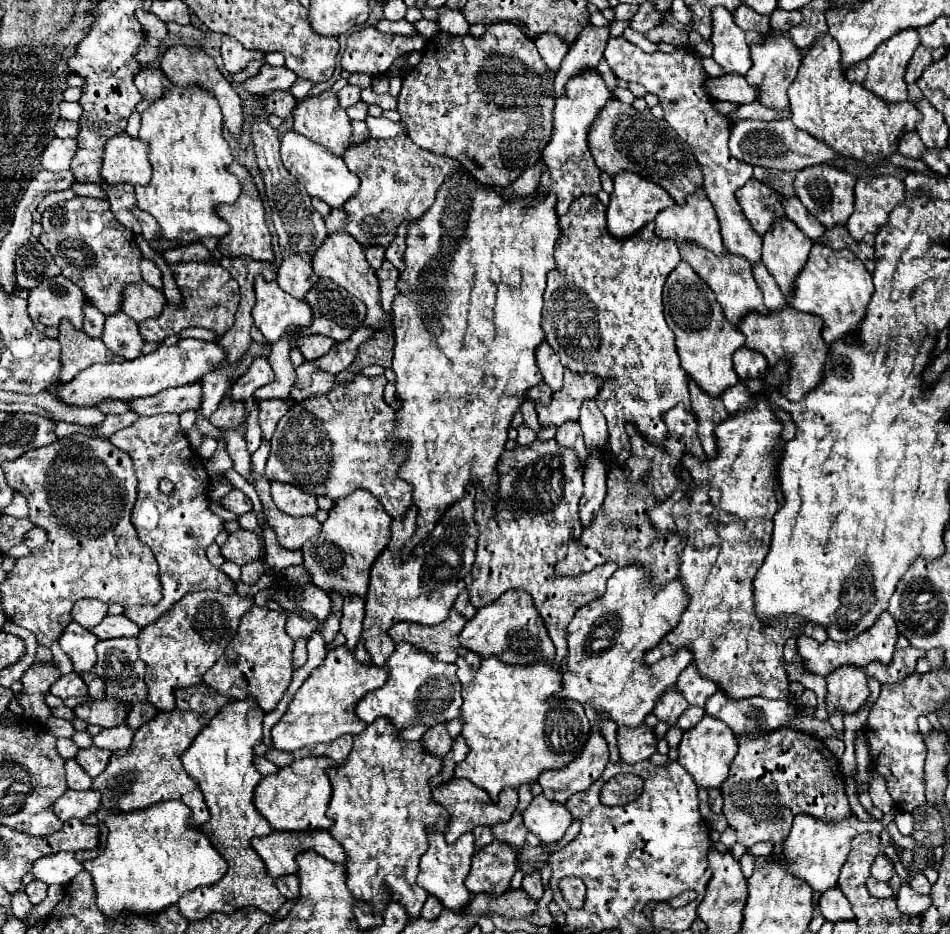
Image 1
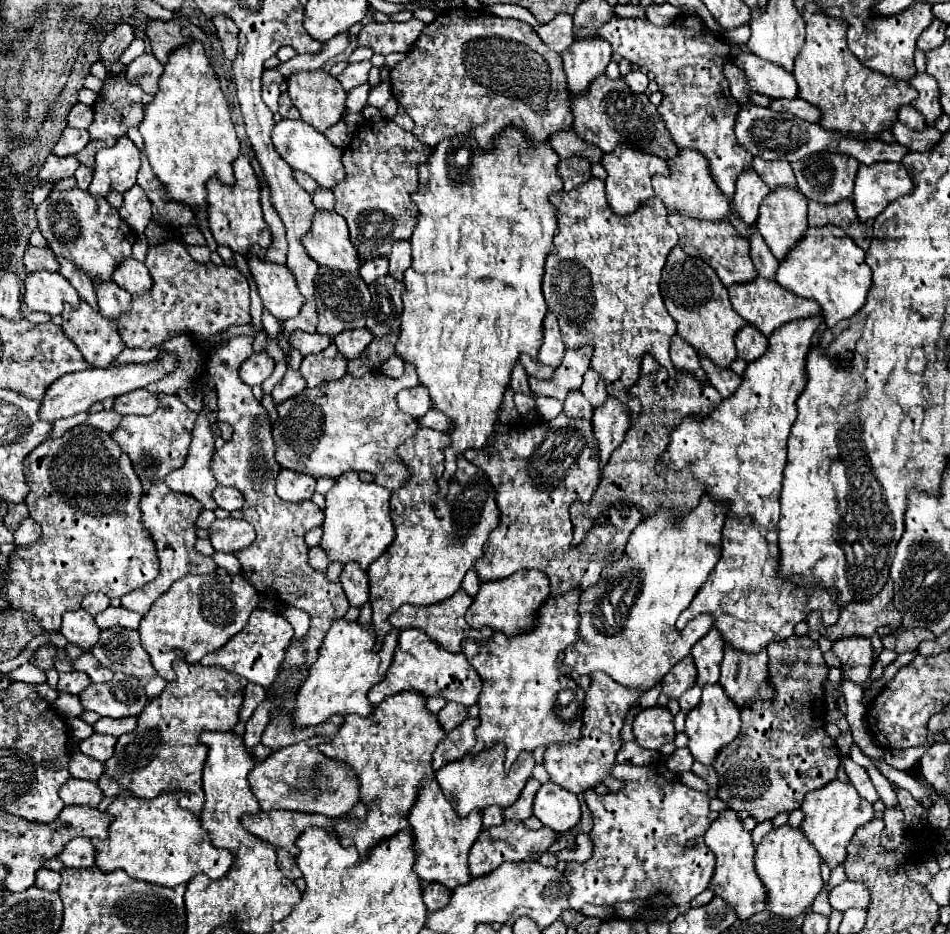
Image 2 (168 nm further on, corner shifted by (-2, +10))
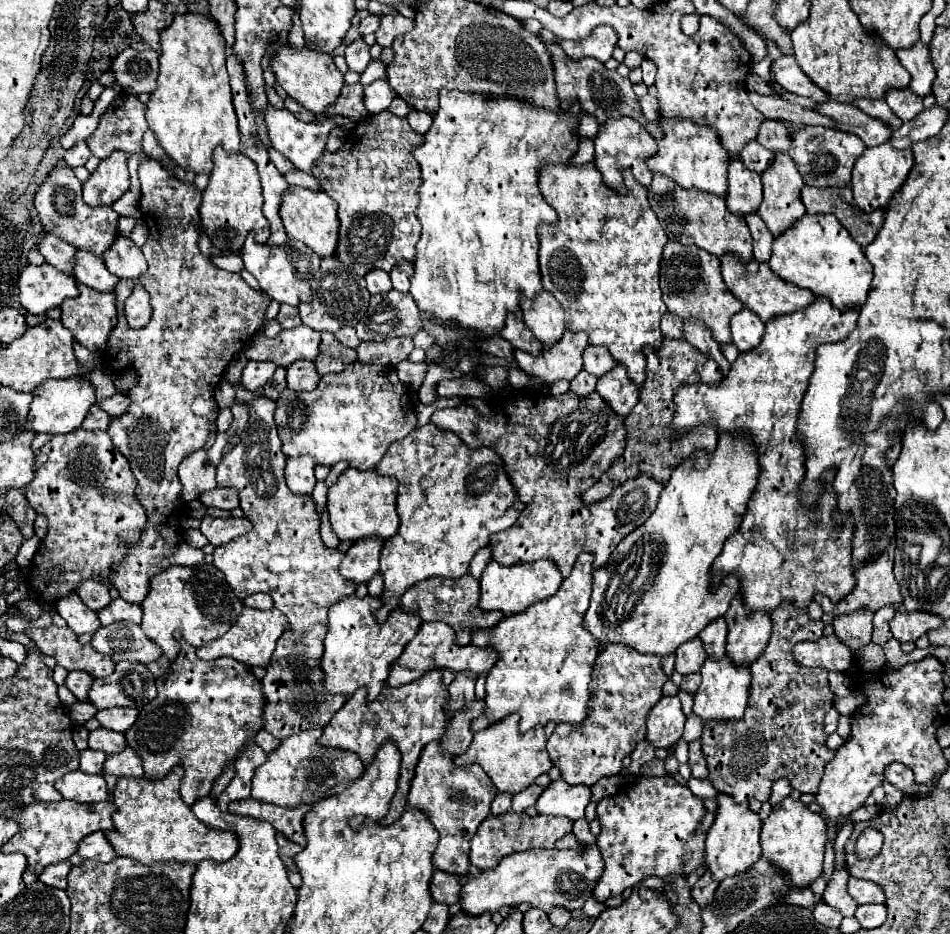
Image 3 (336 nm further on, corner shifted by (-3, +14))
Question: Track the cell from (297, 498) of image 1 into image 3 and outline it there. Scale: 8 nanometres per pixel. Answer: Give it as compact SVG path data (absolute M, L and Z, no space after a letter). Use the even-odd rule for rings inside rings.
M306 455L298 459L288 459L286 473L284 473L288 489L296 495L312 495L312 489L316 485L314 467L316 463L312 461L312 457L306 457Z

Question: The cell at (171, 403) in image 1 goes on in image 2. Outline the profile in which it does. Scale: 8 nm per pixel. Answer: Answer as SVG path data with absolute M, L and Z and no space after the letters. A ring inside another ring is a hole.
M135 389L133 393L117 397L111 409L121 415L151 415L157 409L157 395L147 389Z

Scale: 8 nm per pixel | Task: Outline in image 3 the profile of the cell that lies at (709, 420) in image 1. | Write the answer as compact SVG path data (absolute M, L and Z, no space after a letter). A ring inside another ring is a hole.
M666 313L662 317L660 329L662 329L664 337L668 337L668 339L684 339L684 329L682 327L684 327L684 321L680 317L674 317L670 313Z

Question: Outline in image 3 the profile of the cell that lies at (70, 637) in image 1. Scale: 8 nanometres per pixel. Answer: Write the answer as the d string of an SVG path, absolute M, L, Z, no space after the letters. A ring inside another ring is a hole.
M78 595L76 597L66 597L64 601L56 601L56 611L60 613L60 617L68 623L68 627L76 635L94 633L100 627L96 611L90 611Z

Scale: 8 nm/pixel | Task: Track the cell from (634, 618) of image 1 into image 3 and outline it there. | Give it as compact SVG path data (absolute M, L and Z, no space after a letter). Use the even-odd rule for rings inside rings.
M720 437L718 447L710 457L706 457L706 453L698 453L698 457L690 457L690 461L682 461L682 465L678 465L678 469L674 469L674 473L670 477L670 483L664 487L664 491L658 499L656 511L646 519L644 525L640 525L624 541L620 541L620 545L614 549L614 553L610 555L610 561L604 565L604 569L594 573L594 589L592 589L592 597L590 597L590 607L584 615L582 625L598 639L600 645L622 643L622 645L628 645L628 647L636 649L638 653L650 653L650 655L658 655L658 657L674 655L678 645L694 639L710 621L722 617L728 611L730 601L738 593L738 577L734 577L734 575L724 577L722 585L716 591L712 591L712 587L710 587L710 567L712 567L712 561L720 555L724 541L732 533L736 533L736 529L742 521L742 513L746 511L746 501L750 499L750 493L754 491L754 485L756 485L756 479L758 479L758 461L756 459L758 457L754 457L754 445L750 445L750 441L746 441L746 437Z

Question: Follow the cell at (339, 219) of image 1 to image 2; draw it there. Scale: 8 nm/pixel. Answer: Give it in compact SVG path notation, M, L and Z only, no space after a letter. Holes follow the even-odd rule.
M317 189L315 193L311 193L311 199L317 209L333 209L333 205L335 205L335 197L327 189Z

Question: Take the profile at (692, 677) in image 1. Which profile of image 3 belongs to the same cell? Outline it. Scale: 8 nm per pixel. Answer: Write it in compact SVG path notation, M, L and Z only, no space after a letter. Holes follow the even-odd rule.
M724 617L714 619L700 635L698 635L704 643L704 649L708 653L708 657L724 657L724 645L726 645L726 621Z

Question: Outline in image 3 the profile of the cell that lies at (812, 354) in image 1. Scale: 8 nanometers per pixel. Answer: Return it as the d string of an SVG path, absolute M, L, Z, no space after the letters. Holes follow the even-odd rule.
M722 257L722 277L724 277L724 283L728 285L728 289L732 291L732 295L736 299L740 299L744 303L744 307L752 309L764 323L778 315L788 315L788 313L800 311L816 299L814 293L810 293L808 289L786 283L778 275L774 275L772 269L768 267L768 263L758 263L754 259L750 263L742 265L738 261L738 257Z

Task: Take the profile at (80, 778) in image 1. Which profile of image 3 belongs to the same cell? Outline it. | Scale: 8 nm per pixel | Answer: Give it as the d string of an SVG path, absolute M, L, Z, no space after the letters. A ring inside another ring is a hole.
M84 749L84 751L80 751L80 771L98 775L98 773L102 773L104 759L106 759L104 753L94 751L94 749Z

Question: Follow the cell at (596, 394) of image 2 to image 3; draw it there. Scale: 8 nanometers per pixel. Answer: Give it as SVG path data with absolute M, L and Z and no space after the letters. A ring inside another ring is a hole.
M592 345L586 347L586 353L584 353L584 369L586 369L590 375L594 375L594 377L600 379L600 377L606 375L614 365L616 365L616 363L614 363L614 359L612 359L612 355L608 353L606 347L592 347Z

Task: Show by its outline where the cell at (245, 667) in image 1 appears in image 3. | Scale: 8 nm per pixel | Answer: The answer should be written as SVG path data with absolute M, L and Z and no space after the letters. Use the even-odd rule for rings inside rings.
M246 607L238 621L230 627L228 633L224 633L218 641L212 641L210 645L204 645L202 649L196 651L196 655L204 661L212 661L212 659L218 659L218 657L232 657L244 665L250 665L250 667L268 667L270 663L270 657L274 653L274 647L276 647L276 641L278 637L286 631L288 627L288 621L286 617L278 611L278 609L270 609L270 611L258 611L258 609L252 609L252 607Z

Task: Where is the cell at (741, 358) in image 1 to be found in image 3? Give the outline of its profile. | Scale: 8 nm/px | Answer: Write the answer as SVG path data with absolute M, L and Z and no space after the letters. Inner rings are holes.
M742 309L740 313L736 313L730 321L730 329L732 329L732 341L740 353L758 347L758 343L764 337L764 323L750 309Z

